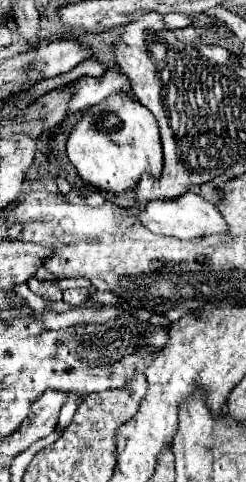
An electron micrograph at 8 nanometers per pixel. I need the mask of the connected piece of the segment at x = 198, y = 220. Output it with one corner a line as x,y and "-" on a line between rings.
184,193
174,201
150,201
146,205
146,211
140,215
136,209
124,209
124,213
138,217
138,221
148,227
152,233
158,235
172,235
178,239
196,239
206,235
226,235
226,219
222,213
218,213
218,207
194,193

